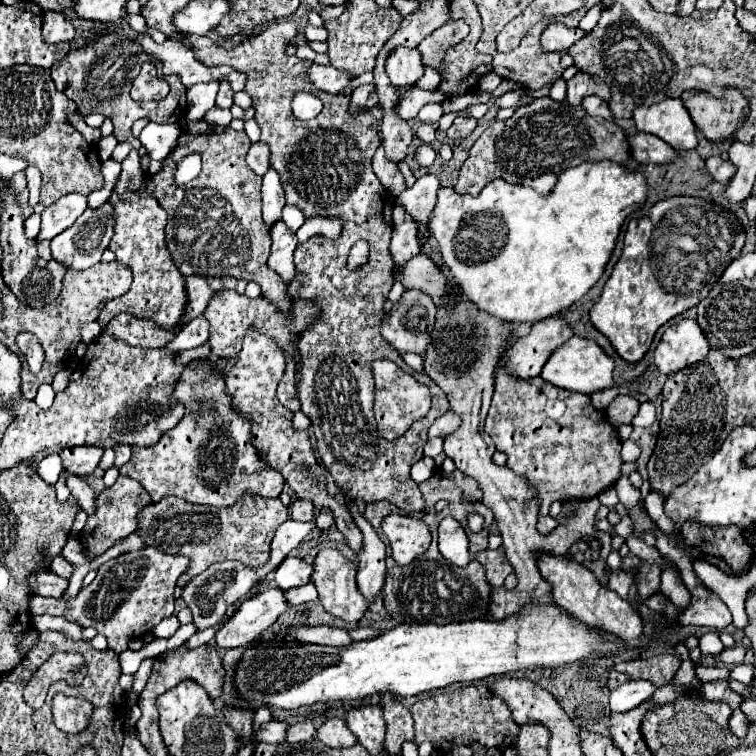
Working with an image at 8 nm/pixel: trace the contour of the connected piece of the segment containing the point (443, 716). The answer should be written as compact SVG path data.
M471 684L467 688L447 690L427 700L415 702L411 706L411 714L415 720L415 742L421 744L429 740L441 754L447 754L453 746L467 746L471 740L489 748L497 748L501 744L513 746L519 734L519 724L515 724L515 720L511 718L511 710L507 708L507 704L485 684Z

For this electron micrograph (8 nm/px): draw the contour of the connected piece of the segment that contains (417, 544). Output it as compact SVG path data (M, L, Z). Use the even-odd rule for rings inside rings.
M389 514L381 522L381 528L389 538L391 556L401 566L411 564L411 560L421 556L431 544L431 532L427 524L419 518L411 518L403 514Z

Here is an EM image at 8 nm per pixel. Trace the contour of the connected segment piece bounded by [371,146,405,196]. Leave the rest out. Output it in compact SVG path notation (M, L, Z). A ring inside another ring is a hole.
M383 146L377 148L377 152L375 152L375 156L373 156L371 162L373 162L373 172L377 174L377 178L381 180L381 184L393 196L399 196L405 190L405 178L399 172L399 166L393 160L387 160L387 156L383 152Z

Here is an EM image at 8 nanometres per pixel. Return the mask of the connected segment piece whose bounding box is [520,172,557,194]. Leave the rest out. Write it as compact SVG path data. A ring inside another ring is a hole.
M546 172L539 176L539 178L533 180L526 179L521 182L520 185L530 186L535 192L539 192L539 194L549 194L549 192L555 188L556 183L557 176L553 174L553 172Z

